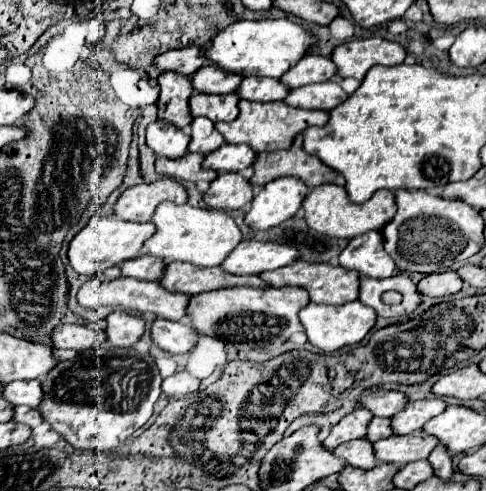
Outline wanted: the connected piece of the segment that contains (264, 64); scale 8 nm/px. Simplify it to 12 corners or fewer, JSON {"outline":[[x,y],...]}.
{"outline":[[240,20],[202,50],[224,72],[278,78],[314,38],[296,22]]}

